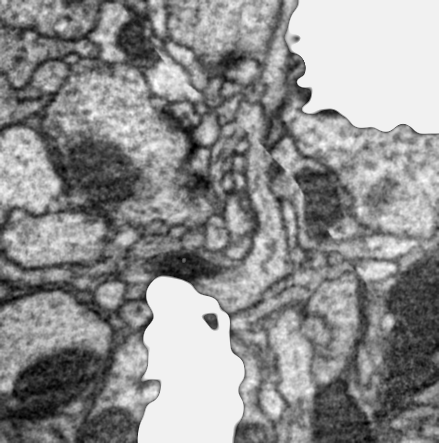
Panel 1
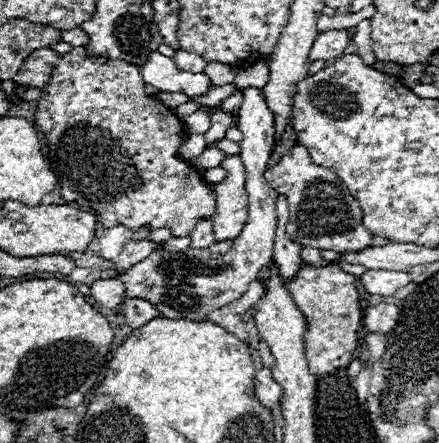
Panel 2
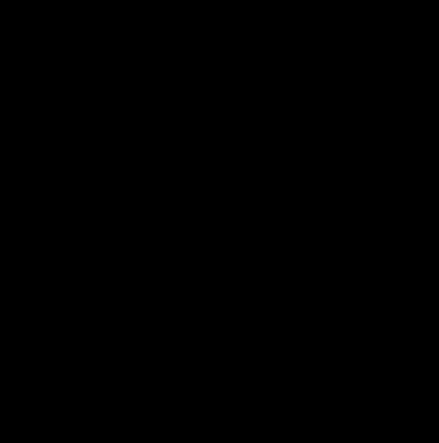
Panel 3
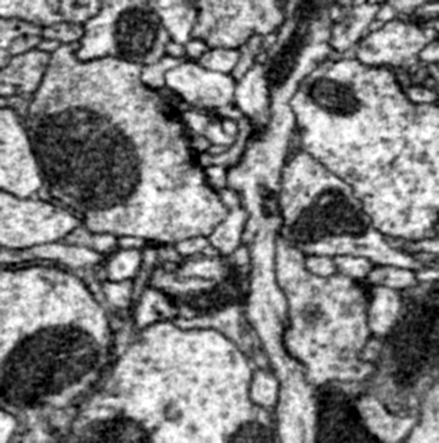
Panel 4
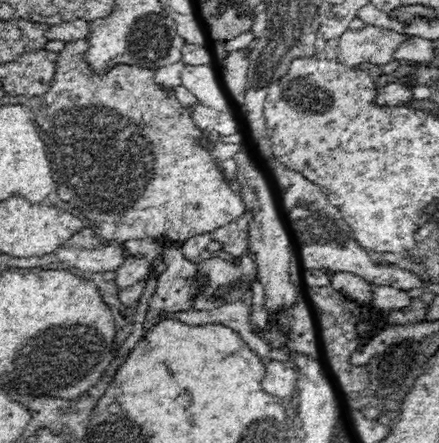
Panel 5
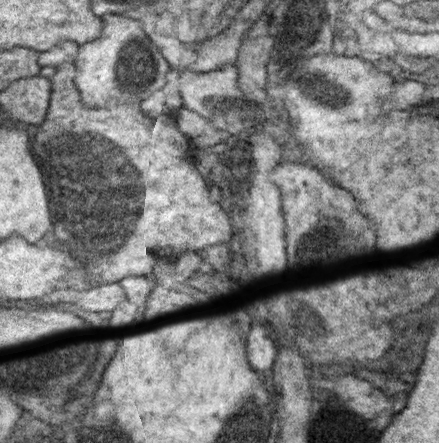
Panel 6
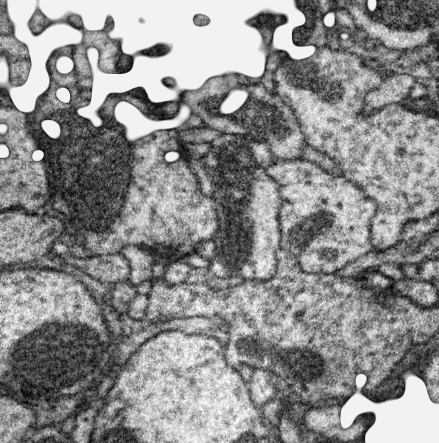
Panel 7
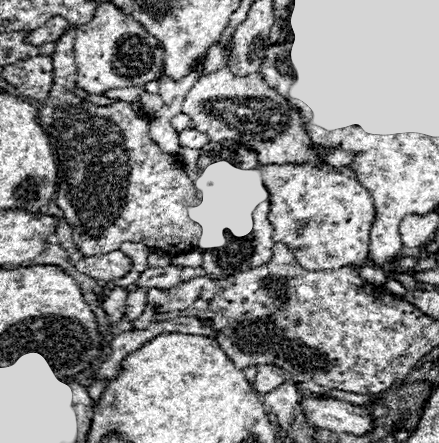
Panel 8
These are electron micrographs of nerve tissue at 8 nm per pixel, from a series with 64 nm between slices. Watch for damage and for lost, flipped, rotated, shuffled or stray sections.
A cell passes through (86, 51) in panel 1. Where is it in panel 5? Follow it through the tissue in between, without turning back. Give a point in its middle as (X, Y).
(74, 31)

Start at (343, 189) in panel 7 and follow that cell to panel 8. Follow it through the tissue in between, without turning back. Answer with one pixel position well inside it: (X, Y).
(325, 218)

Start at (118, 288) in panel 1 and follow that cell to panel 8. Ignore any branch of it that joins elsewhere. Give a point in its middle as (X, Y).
(137, 299)

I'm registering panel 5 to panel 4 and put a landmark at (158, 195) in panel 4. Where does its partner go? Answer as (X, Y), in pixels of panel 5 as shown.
(174, 189)

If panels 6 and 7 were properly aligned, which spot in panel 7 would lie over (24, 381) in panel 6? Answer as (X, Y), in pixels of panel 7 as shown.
(37, 393)

